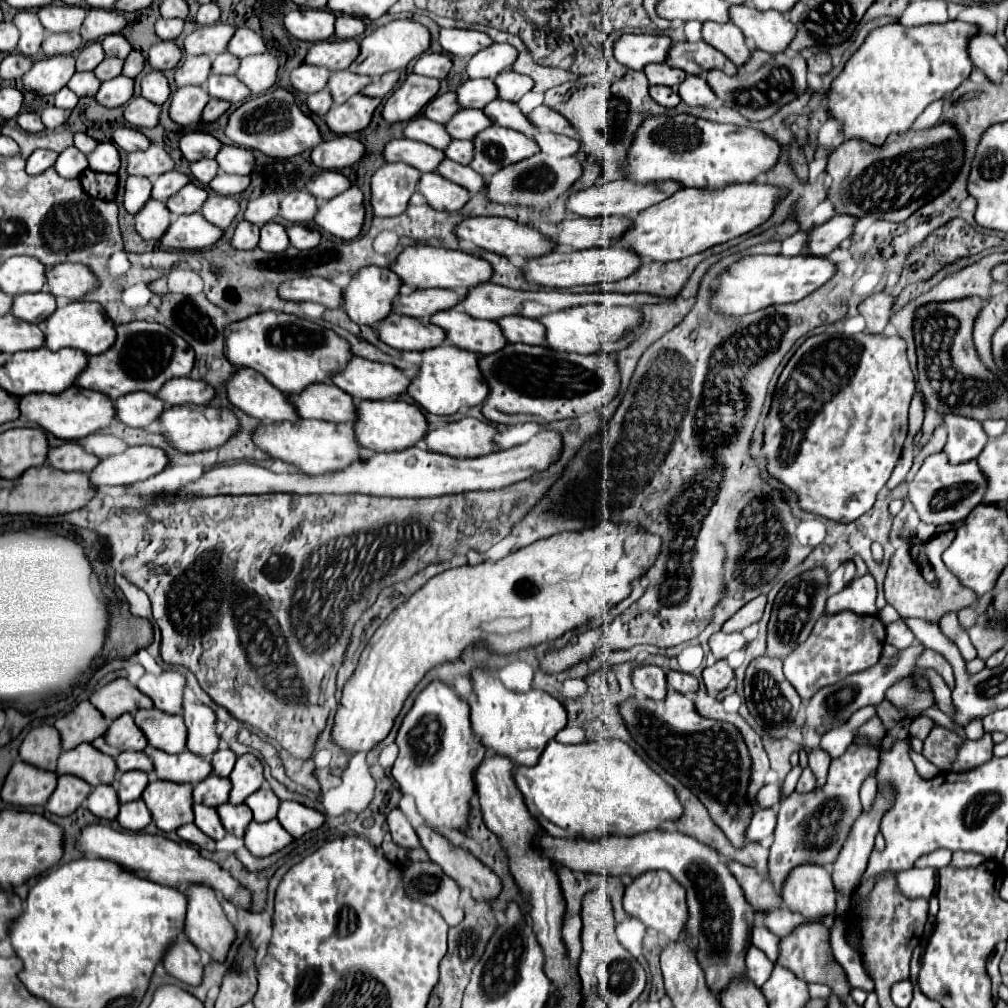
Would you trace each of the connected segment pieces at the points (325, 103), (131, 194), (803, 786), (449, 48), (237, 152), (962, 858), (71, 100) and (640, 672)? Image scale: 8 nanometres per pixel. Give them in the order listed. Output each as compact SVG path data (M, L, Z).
M327 89L319 91L319 93L311 93L307 97L307 107L317 113L319 117L325 117L327 111L333 107L333 99L331 99L331 93Z
M129 177L125 187L125 209L131 215L137 215L145 203L151 199L151 181L147 177Z
M805 767L801 777L799 777L799 781L797 781L797 789L795 791L809 793L809 791L813 791L813 785L815 785L815 775L811 775L811 769Z
M441 29L439 43L449 55L473 57L475 53L491 47L493 39L481 31L471 29Z
M223 145L223 151L219 151L217 155L217 163L219 163L219 169L225 173L251 175L255 165L255 155L251 149L241 149L237 145L233 147Z
M955 851L955 853L953 853L953 861L951 861L951 865L957 867L957 869L977 867L979 863L983 863L983 855L971 853L971 851Z
M63 87L63 89L55 95L55 105L61 107L61 109L73 109L73 107L77 105L77 101L79 101L79 97L77 97L71 89L67 89L67 87Z
M639 665L633 671L633 685L643 697L649 697L655 701L665 699L665 695L667 695L665 671L655 665Z

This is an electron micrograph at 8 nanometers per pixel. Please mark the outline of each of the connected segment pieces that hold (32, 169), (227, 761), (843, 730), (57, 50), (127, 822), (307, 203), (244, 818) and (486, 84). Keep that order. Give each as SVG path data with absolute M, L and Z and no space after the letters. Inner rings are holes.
M39 149L39 151L35 151L35 153L27 159L27 173L29 173L29 175L39 175L39 173L43 173L45 169L53 167L55 161L57 161L57 153L55 153L55 151Z
M219 749L219 751L213 755L213 759L211 759L213 773L215 773L215 775L221 775L221 777L229 777L229 773L233 771L235 759L237 759L237 755L235 755L231 749Z
M845 723L845 725L841 725L841 727L837 727L837 729L829 731L829 733L825 733L825 735L821 737L819 747L821 747L831 759L839 757L839 755L845 751L845 747L851 745L853 735L855 735L855 727L861 727L861 725L847 725L847 723Z
M77 31L73 33L53 33L43 41L43 53L49 55L71 55L79 51L83 45L83 39Z
M141 799L131 801L131 803L123 803L117 815L117 821L123 829L127 831L141 831L151 823L151 813L147 811L145 803Z
M293 191L281 201L281 217L291 223L313 221L319 205L309 191Z
M223 803L223 807L217 807L217 813L221 817L223 827L235 837L243 837L247 831L247 825L253 821L251 809L247 805Z
M469 79L457 89L457 99L461 107L469 109L483 109L487 103L495 101L499 97L497 85L491 79Z

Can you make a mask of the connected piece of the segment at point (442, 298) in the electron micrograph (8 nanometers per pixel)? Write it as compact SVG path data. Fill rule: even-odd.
M417 289L411 295L399 295L395 301L395 311L401 311L407 317L429 319L435 311L453 309L465 295L453 289Z

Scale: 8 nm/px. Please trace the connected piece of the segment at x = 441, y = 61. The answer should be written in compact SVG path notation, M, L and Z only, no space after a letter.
M423 53L415 63L415 73L423 77L435 77L445 79L449 75L453 63L447 53Z

